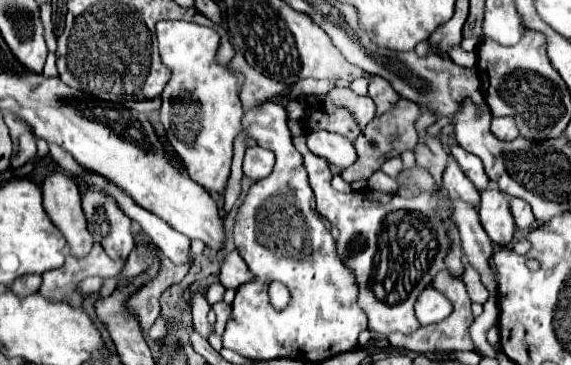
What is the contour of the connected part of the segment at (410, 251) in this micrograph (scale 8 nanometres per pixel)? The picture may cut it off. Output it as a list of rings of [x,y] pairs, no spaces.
[[[305,135],[293,137],[293,145],[305,159],[305,169],[317,199],[319,215],[341,231],[337,239],[339,259],[357,277],[359,305],[367,313],[369,329],[381,335],[409,335],[417,331],[419,321],[413,315],[413,303],[419,293],[431,285],[431,279],[439,271],[445,271],[443,257],[449,251],[449,237],[441,217],[433,211],[431,195],[419,193],[413,199],[403,199],[399,195],[373,189],[363,189],[349,195],[337,193],[331,187],[333,175],[327,167],[329,163],[309,151]]]

